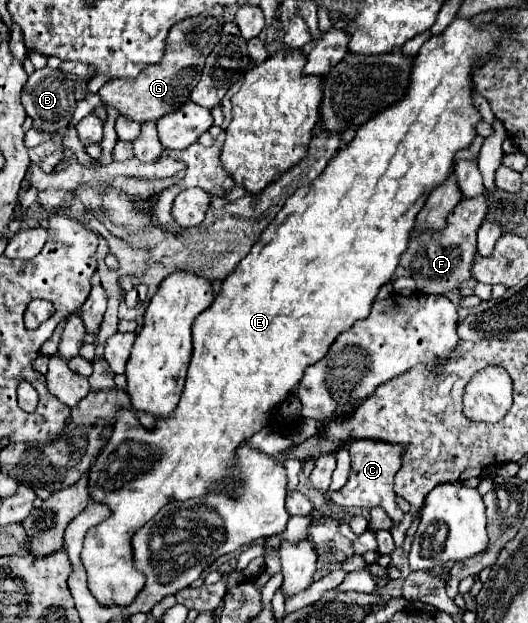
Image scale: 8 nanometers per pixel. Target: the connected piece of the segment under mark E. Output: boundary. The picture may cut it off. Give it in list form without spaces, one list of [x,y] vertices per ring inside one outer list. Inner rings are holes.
[[[456,17],[442,35],[430,37],[422,45],[420,53],[414,57],[414,67],[412,67],[412,75],[410,75],[410,89],[408,89],[406,97],[400,103],[384,109],[382,115],[378,115],[378,117],[370,119],[366,125],[362,125],[356,131],[356,137],[352,139],[352,143],[348,143],[342,151],[338,151],[334,155],[334,159],[328,163],[328,167],[324,169],[322,175],[318,175],[308,187],[296,189],[296,193],[286,201],[286,205],[282,207],[282,211],[268,225],[268,229],[262,233],[260,241],[252,247],[252,251],[222,281],[220,291],[218,291],[216,299],[212,301],[212,305],[204,313],[200,313],[196,317],[196,321],[192,325],[192,337],[194,337],[192,361],[190,361],[188,375],[186,375],[186,387],[182,391],[180,403],[174,409],[174,413],[168,415],[168,417],[158,417],[152,431],[144,429],[140,425],[140,421],[138,421],[136,413],[132,413],[132,411],[120,411],[120,415],[116,415],[114,433],[108,439],[106,447],[98,453],[98,457],[92,463],[90,473],[88,473],[88,493],[90,493],[90,499],[92,499],[92,503],[106,505],[110,509],[110,517],[106,521],[98,523],[96,527],[92,527],[86,533],[84,547],[82,547],[82,553],[80,553],[80,559],[82,559],[86,575],[88,575],[88,589],[90,589],[90,593],[94,595],[94,599],[102,607],[114,607],[114,605],[126,607],[144,589],[146,577],[134,567],[134,561],[132,561],[132,537],[134,537],[134,533],[140,527],[144,527],[170,501],[184,501],[184,499],[192,499],[192,497],[206,497],[208,493],[214,493],[214,491],[220,491],[220,493],[224,493],[224,495],[228,495],[228,497],[234,499],[238,495],[238,487],[240,487],[240,481],[242,481],[238,477],[238,471],[234,469],[236,449],[244,441],[248,441],[254,433],[258,433],[262,427],[266,427],[266,423],[268,423],[268,419],[266,419],[268,411],[272,407],[276,407],[278,403],[282,403],[288,397],[288,393],[294,389],[294,385],[298,385],[300,379],[304,377],[304,369],[310,367],[310,365],[314,365],[316,361],[320,361],[328,353],[330,345],[336,341],[336,337],[340,333],[348,331],[358,319],[364,319],[370,313],[370,307],[372,307],[372,301],[374,301],[378,289],[384,283],[390,281],[390,277],[394,275],[394,269],[396,269],[396,265],[400,261],[400,255],[408,247],[408,235],[414,229],[414,219],[416,219],[418,211],[424,207],[430,191],[436,185],[440,185],[448,177],[448,173],[452,173],[456,151],[468,147],[472,143],[472,137],[476,137],[474,125],[480,121],[480,115],[478,115],[476,107],[472,105],[472,69],[474,69],[474,65],[480,65],[480,61],[484,57],[490,57],[496,51],[498,39],[504,33],[506,31],[502,27],[496,27],[496,25],[476,27],[472,23],[472,19],[460,19],[460,17]]]

